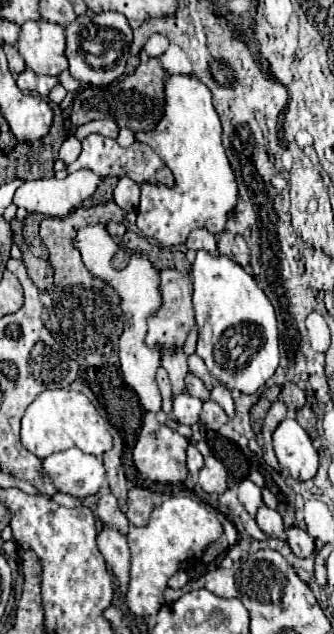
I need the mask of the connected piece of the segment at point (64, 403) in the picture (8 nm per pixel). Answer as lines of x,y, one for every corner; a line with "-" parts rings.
45,389
33,399
21,421
21,443
39,459
45,459
51,453
69,447
79,447
83,453
101,457
113,447
111,433
103,417
99,417
97,409
83,393
71,389

